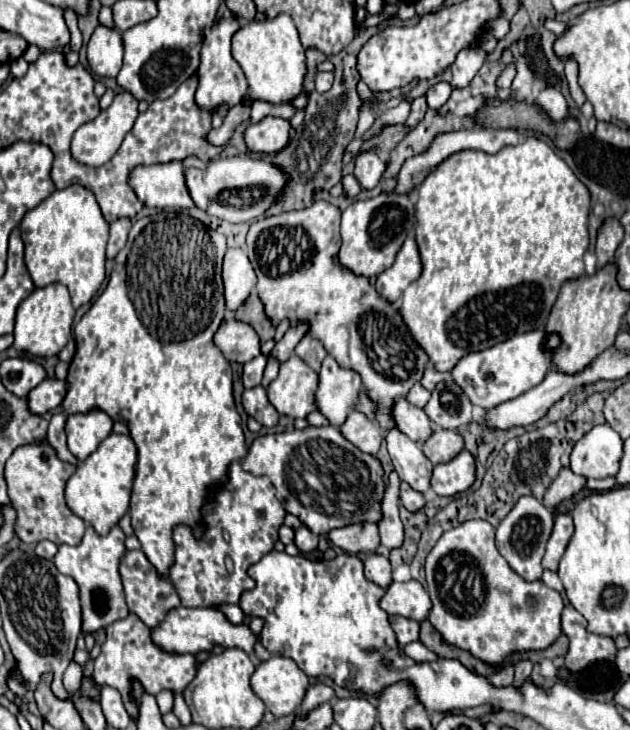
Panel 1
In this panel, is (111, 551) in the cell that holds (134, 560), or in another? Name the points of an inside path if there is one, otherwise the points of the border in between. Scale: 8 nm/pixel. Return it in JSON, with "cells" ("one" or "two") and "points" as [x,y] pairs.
{"cells":"two","points":[[126,550],[126,552],[124,552],[123,560],[120,560],[120,574],[122,577],[123,587],[126,595],[126,602],[130,614]]}

